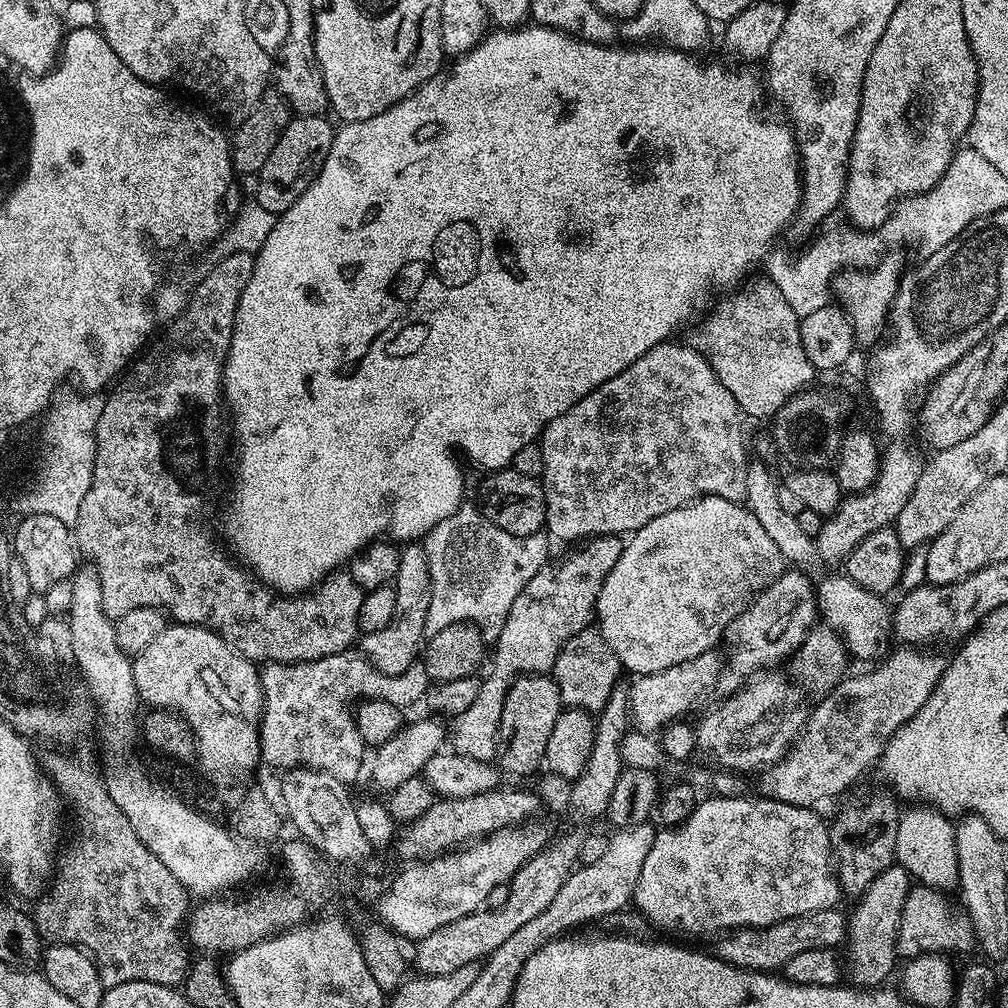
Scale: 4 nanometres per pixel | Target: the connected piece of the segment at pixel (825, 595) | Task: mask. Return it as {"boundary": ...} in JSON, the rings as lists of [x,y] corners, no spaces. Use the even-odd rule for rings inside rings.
{"boundary":[[[847,574],[828,576],[816,584],[816,606],[823,623],[831,627],[841,637],[847,651],[860,660],[874,659],[880,651],[885,651],[884,643],[890,640],[892,612],[884,603],[870,590],[862,590]]]}

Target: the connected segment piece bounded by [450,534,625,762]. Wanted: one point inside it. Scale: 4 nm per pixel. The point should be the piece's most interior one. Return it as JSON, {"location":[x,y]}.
{"location":[560,600]}

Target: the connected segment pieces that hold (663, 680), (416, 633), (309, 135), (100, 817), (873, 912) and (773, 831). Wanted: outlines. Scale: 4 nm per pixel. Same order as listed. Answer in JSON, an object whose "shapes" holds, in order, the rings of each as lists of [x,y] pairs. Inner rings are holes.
{"shapes":[[[[713,650],[690,658],[690,662],[678,662],[678,666],[669,666],[654,674],[636,676],[628,688],[628,711],[635,731],[649,734],[659,733],[673,721],[687,717],[686,714],[707,694],[717,687],[722,667],[722,656]]],[[[408,542],[403,545],[398,574],[394,581],[396,609],[390,626],[381,632],[369,632],[358,640],[359,651],[377,670],[387,676],[397,676],[413,667],[426,640],[426,610],[430,610],[430,570],[428,550],[423,543]]],[[[293,115],[286,126],[286,130],[278,138],[278,146],[270,150],[270,158],[262,166],[262,170],[255,177],[256,196],[255,203],[266,206],[266,210],[277,214],[290,210],[298,198],[314,182],[314,178],[322,170],[326,162],[326,154],[330,154],[330,146],[336,137],[334,124],[328,121],[327,115],[301,116]]],[[[52,750],[42,768],[49,780],[56,786],[63,803],[72,807],[80,819],[80,833],[68,849],[61,851],[50,887],[35,901],[34,919],[41,941],[48,944],[72,944],[82,948],[96,964],[105,989],[121,986],[126,982],[152,982],[180,986],[188,974],[189,945],[182,929],[190,915],[190,893],[158,862],[158,858],[134,834],[134,826],[114,806],[104,776],[88,760],[80,756],[63,756],[63,751]]],[[[893,866],[882,870],[882,874],[878,874],[878,878],[874,878],[874,882],[870,882],[870,886],[866,886],[866,890],[855,901],[856,909],[850,912],[848,919],[848,931],[846,939],[846,948],[848,946],[848,960],[846,958],[846,972],[850,977],[851,983],[861,990],[869,988],[879,988],[887,985],[888,979],[897,971],[896,960],[898,961],[898,953],[896,950],[896,939],[898,938],[898,926],[902,918],[902,906],[906,906],[906,898],[908,891],[914,886],[914,880],[908,875],[908,871],[901,866]]],[[[709,795],[708,800],[701,799],[696,809],[688,815],[687,819],[675,826],[664,826],[657,831],[654,842],[650,846],[650,854],[646,854],[646,862],[642,862],[642,874],[638,874],[638,882],[634,886],[635,911],[644,917],[649,925],[656,928],[665,928],[668,932],[681,932],[684,936],[704,936],[707,932],[727,934],[742,928],[768,928],[783,920],[789,920],[802,914],[810,914],[818,910],[835,908],[842,900],[840,882],[836,878],[834,867],[834,849],[828,833],[829,825],[819,816],[819,811],[802,806],[794,806],[786,802],[778,802],[769,798],[750,800],[749,795],[743,796],[714,796]]]]}

